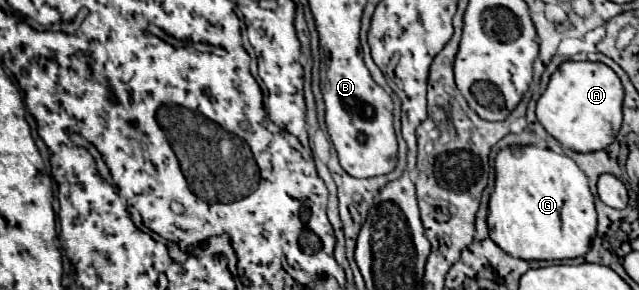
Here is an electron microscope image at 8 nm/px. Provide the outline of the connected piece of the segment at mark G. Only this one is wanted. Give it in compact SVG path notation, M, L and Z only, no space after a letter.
M511 146L495 158L495 190L489 198L489 234L493 242L513 258L521 260L565 260L585 256L597 232L597 214L587 176L565 154L537 146Z

